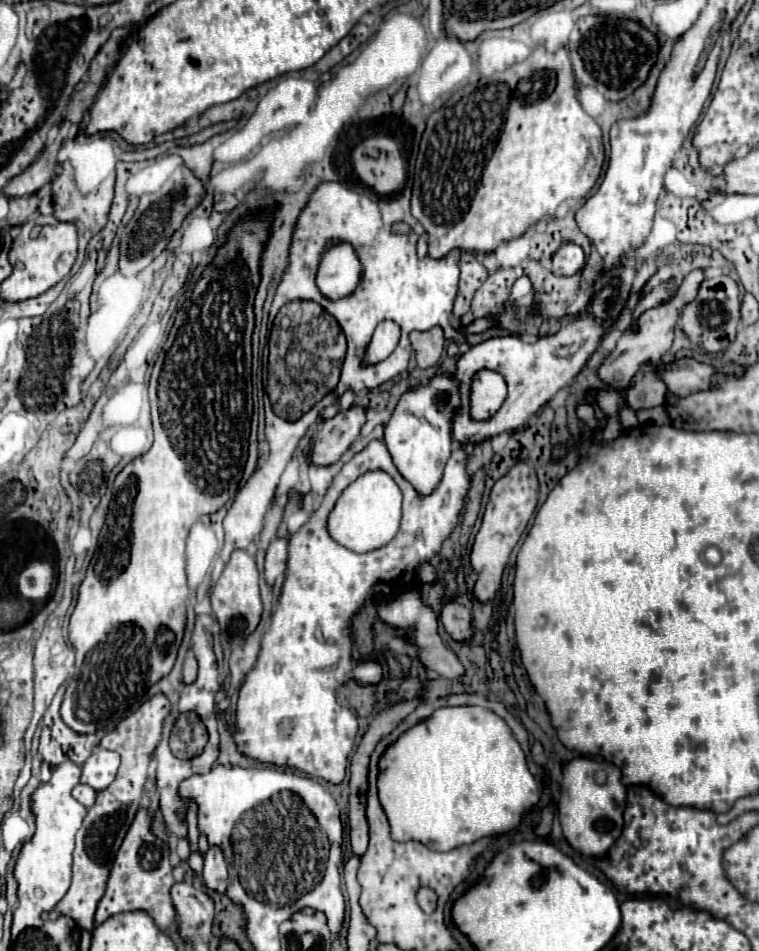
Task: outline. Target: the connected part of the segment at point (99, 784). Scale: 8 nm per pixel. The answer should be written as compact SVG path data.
M99 748L83 764L81 782L99 792L115 780L117 768L119 768L119 754L105 750L105 748Z

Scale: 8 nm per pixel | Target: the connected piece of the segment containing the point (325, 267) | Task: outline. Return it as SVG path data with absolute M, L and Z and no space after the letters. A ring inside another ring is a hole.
M327 242L327 248L323 250L317 278L315 278L319 292L323 292L327 300L341 300L345 296L351 296L351 292L355 292L361 278L363 278L363 264L359 264L359 256L355 248L351 248L351 244L347 242Z

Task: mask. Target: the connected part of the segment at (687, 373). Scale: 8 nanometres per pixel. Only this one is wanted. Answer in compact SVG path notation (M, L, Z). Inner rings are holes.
M685 358L685 360L677 360L673 364L661 364L659 374L661 374L663 382L667 384L669 392L673 392L673 396L683 398L683 396L709 388L709 380L713 376L713 366Z

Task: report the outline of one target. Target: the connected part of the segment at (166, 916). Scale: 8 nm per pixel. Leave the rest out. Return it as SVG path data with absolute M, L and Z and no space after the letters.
M141 808L135 814L135 820L131 822L131 828L127 830L127 836L123 838L123 844L113 860L105 894L97 906L95 924L103 924L109 916L121 912L135 912L135 910L147 912L155 920L159 930L165 930L175 920L175 910L169 896L169 890L173 886L173 876L171 876L173 868L169 864L169 852L165 850L163 844L153 844L153 842L159 840L151 834L149 812Z

